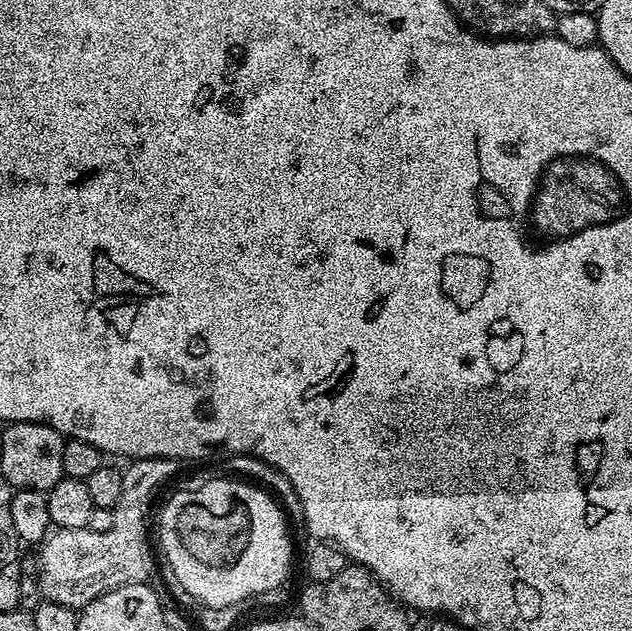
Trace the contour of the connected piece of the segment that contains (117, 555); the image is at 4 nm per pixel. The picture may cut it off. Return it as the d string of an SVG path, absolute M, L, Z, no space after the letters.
M139 457L123 472L120 503L116 503L114 526L108 531L55 528L37 550L36 578L39 594L47 602L84 607L107 589L147 580L154 561L146 542L146 512L154 492L180 469L169 457Z

